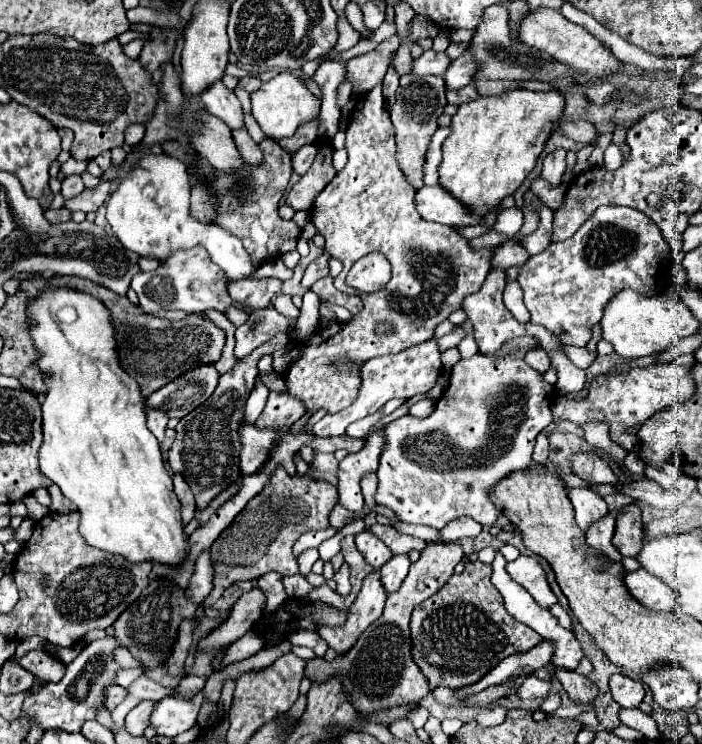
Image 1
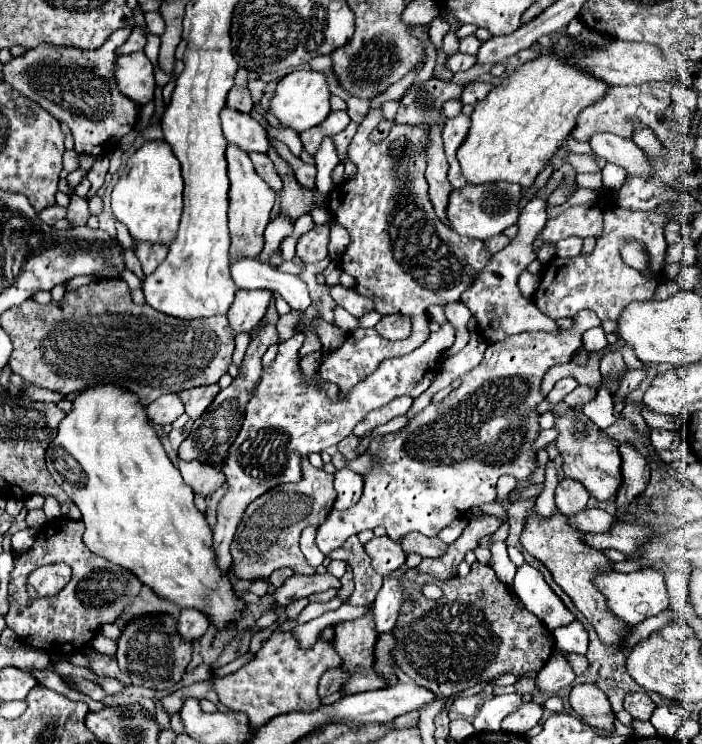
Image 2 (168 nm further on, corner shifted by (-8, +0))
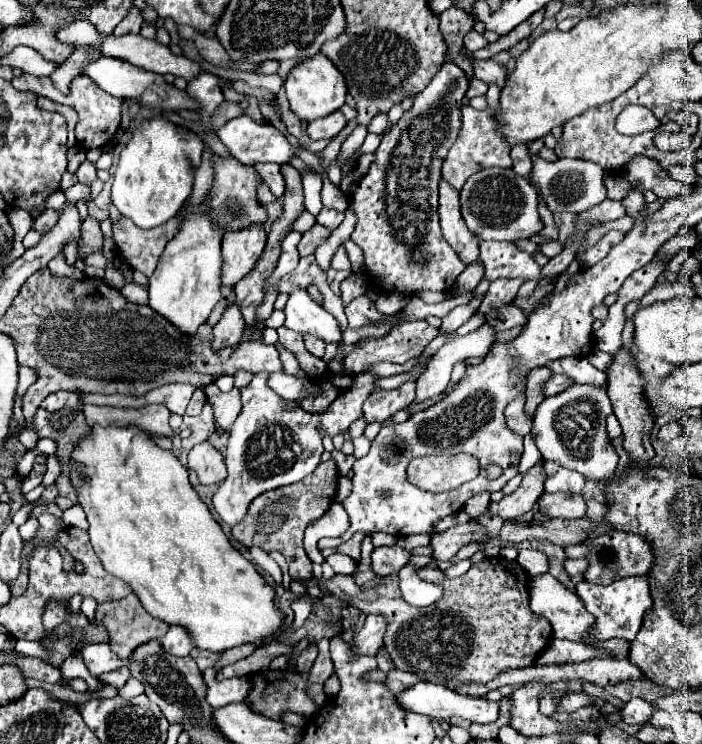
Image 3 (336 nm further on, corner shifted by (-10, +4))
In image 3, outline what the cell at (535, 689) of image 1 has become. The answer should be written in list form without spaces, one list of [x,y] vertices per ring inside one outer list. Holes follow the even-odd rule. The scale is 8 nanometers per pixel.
[[[417,682],[415,686],[403,690],[403,694],[395,696],[395,700],[403,710],[409,710],[413,714],[423,714],[429,718],[437,718],[437,720],[449,720],[451,716],[461,716],[471,722],[491,724],[499,718],[499,702],[493,702],[487,698],[467,698],[467,696],[461,696],[461,694],[449,690],[441,684],[433,684],[433,682]]]

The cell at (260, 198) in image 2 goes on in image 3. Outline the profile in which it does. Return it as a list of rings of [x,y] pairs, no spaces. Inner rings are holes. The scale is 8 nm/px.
[[[251,224],[239,232],[227,230],[223,236],[223,286],[235,286],[245,274],[251,272],[259,260],[267,234],[263,224]]]

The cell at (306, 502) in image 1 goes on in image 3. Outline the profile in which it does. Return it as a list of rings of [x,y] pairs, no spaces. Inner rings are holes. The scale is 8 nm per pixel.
[[[333,460],[321,462],[315,468],[315,472],[303,478],[301,482],[283,486],[279,490],[269,490],[257,496],[251,502],[243,522],[233,528],[233,536],[245,548],[257,546],[265,552],[273,552],[273,550],[281,552],[287,564],[291,566],[291,578],[309,580],[313,574],[311,574],[311,560],[305,556],[305,548],[303,548],[303,532],[309,522],[325,514],[325,510],[335,500],[335,492],[337,492],[337,466]]]

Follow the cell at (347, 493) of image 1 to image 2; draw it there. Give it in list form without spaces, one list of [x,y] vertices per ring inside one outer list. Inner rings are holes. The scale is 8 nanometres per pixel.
[[[341,468],[335,474],[335,492],[337,492],[337,500],[335,500],[335,510],[347,510],[349,506],[357,504],[357,498],[361,498],[361,486],[363,486],[363,478],[347,468]]]

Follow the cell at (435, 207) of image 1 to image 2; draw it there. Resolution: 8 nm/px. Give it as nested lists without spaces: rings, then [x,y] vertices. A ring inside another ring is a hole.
[[[489,182],[489,184],[467,184],[461,190],[453,190],[447,206],[447,216],[451,228],[467,238],[489,240],[495,234],[501,234],[505,228],[517,224],[519,220],[519,200],[521,186],[511,182]]]

